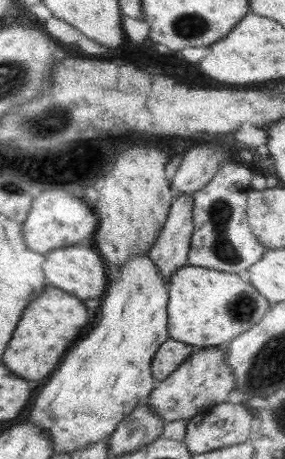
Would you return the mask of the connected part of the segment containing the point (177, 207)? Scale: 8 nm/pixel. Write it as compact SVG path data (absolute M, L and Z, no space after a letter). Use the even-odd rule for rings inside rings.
M175 194L164 228L148 250L167 284L178 268L188 264L194 229L192 208L191 194Z

